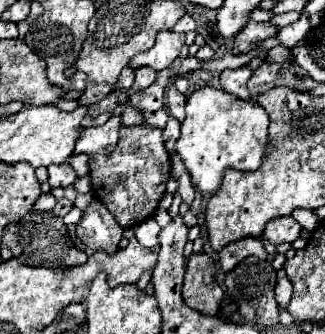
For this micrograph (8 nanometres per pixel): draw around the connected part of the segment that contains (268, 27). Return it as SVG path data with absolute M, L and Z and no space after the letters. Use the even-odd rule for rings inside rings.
M248 22L248 26L244 26L234 38L234 54L244 54L252 50L260 40L268 36L276 36L278 32L280 28L270 22Z

